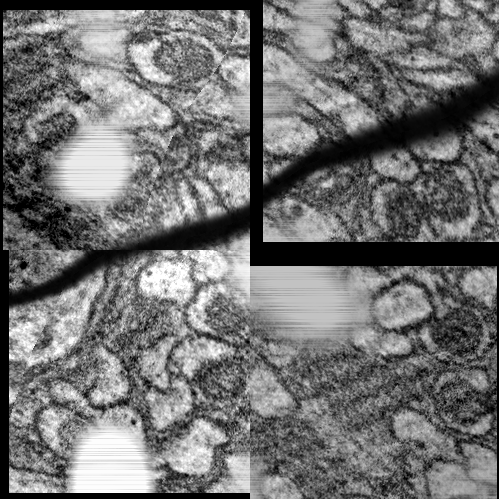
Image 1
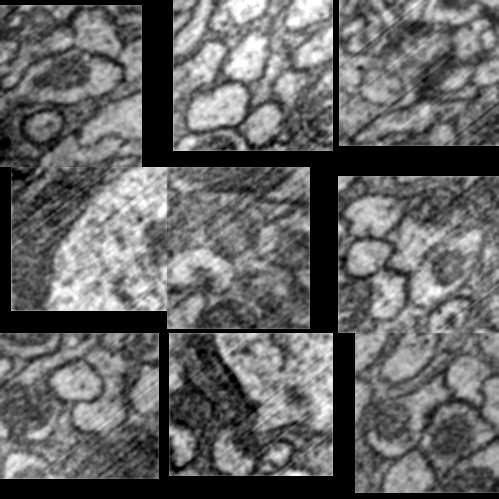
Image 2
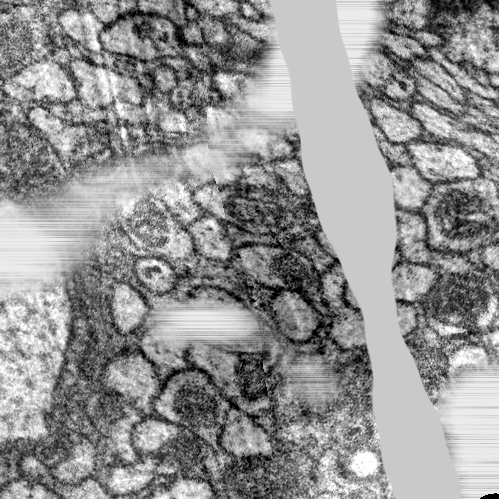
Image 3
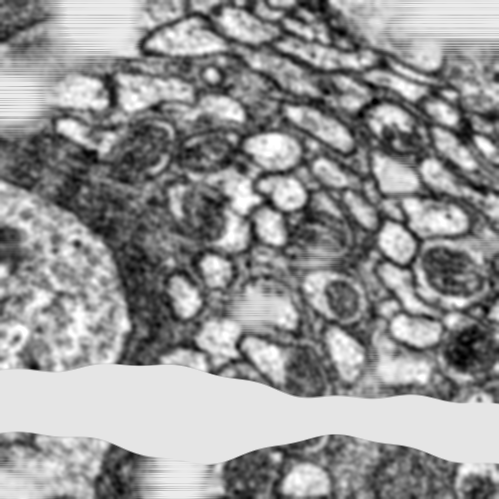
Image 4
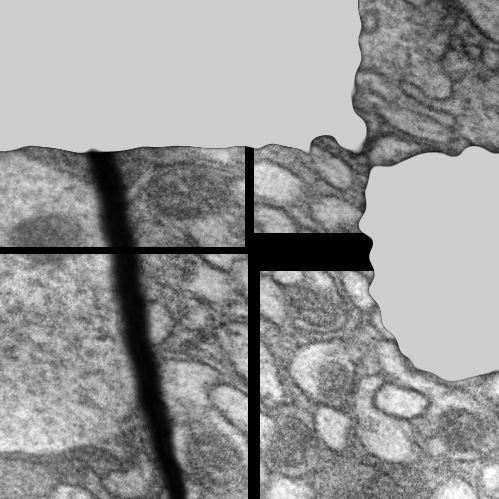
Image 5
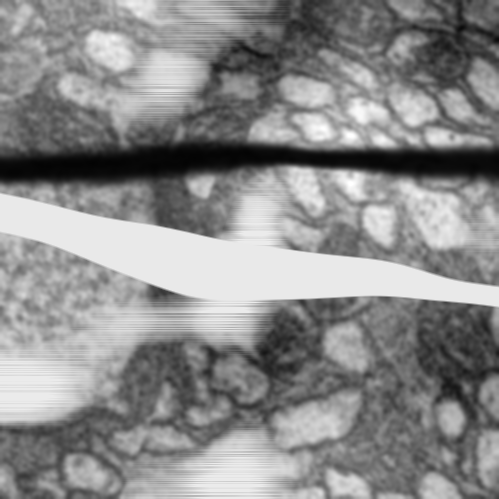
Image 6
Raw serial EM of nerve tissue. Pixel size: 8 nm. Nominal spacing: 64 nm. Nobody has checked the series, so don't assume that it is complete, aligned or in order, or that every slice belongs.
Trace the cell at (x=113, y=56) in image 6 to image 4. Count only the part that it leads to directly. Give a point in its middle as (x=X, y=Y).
(x=76, y=90)

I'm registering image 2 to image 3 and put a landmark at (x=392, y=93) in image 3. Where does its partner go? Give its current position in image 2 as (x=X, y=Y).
(x=235, y=31)

